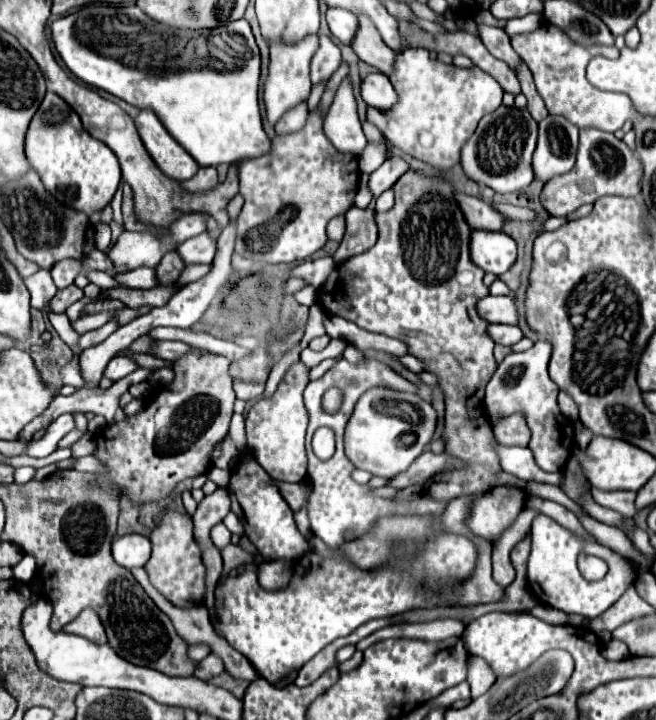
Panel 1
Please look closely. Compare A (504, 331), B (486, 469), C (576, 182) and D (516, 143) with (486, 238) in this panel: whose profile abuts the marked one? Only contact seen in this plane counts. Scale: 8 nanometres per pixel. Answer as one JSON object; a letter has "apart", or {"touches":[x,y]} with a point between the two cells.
{"A":"apart","B":{"touches":[471,255]},"C":"apart","D":"apart"}

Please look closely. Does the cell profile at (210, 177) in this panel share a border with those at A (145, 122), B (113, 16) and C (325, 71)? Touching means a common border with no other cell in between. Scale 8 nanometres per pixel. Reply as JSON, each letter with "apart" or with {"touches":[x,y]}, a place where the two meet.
{"A":{"touches":[191,177]},"B":{"touches":[209,166]},"C":"apart"}

